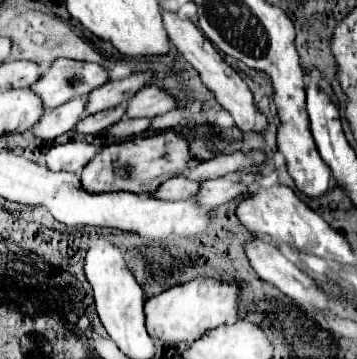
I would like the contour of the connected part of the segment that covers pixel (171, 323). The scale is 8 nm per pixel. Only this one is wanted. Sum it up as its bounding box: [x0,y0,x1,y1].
[144,279,238,343]

